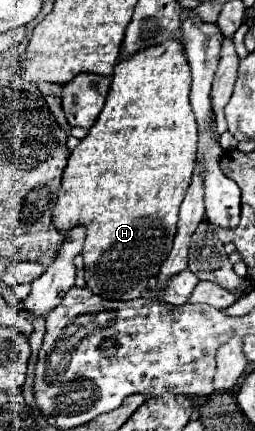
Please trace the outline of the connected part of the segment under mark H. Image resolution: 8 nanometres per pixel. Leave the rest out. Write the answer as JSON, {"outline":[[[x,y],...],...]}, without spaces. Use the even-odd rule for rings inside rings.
{"outline":[[[171,40],[171,42],[163,42],[151,48],[143,48],[131,56],[121,58],[115,64],[115,72],[113,72],[113,80],[111,80],[111,88],[109,88],[109,96],[105,100],[105,106],[99,114],[99,118],[95,120],[95,124],[89,128],[89,134],[79,142],[79,146],[69,154],[67,166],[63,170],[63,180],[61,180],[61,190],[59,190],[59,200],[55,204],[53,210],[53,224],[57,230],[61,230],[61,234],[67,232],[69,226],[75,224],[83,224],[87,228],[87,240],[83,246],[83,260],[85,260],[85,280],[87,280],[87,288],[91,292],[95,292],[101,298],[107,300],[133,300],[139,298],[141,292],[147,288],[149,278],[159,274],[159,266],[163,264],[163,260],[169,256],[171,252],[171,244],[173,244],[173,236],[177,232],[177,214],[179,214],[179,204],[183,202],[183,196],[191,184],[191,176],[195,170],[195,150],[197,150],[197,124],[195,124],[195,116],[191,112],[189,106],[189,86],[191,86],[191,70],[187,64],[187,56],[183,50],[183,44],[179,40]]]}

